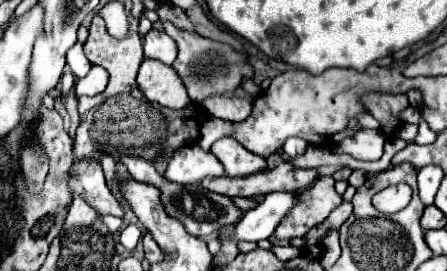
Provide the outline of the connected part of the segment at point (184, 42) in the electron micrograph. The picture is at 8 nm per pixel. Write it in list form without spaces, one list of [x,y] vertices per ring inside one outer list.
[[[162,22],[162,26],[164,26],[164,32],[178,44],[178,58],[174,60],[172,68],[182,78],[192,102],[202,102],[204,98],[208,98],[212,94],[232,92],[236,86],[240,86],[244,76],[248,76],[248,78],[252,76],[252,66],[248,64],[248,58],[244,54],[232,50],[230,46],[196,36],[196,34],[188,34],[184,30],[178,30],[170,22]]]

